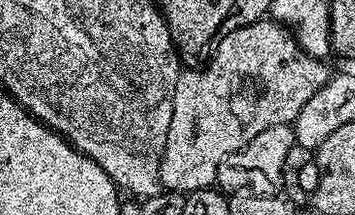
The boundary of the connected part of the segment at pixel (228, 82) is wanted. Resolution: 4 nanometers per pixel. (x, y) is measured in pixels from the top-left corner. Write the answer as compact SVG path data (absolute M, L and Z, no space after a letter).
M264 18L224 36L215 46L215 55L202 68L180 71L175 91L171 93L173 118L161 158L160 185L168 192L184 194L212 187L221 162L225 162L229 154L253 142L253 138L257 138L261 130L269 130L269 126L294 122L297 114L301 114L301 106L331 79L333 72L327 66L327 60L310 56L295 40L294 31L277 20Z

